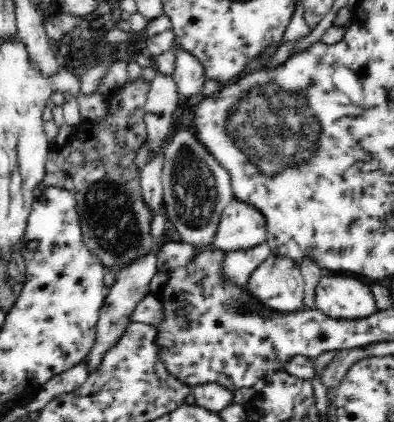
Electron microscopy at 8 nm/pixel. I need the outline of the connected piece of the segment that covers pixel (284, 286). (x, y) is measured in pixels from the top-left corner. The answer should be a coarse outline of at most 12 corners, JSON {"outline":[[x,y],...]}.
{"outline":[[270,255],[248,289],[277,312],[304,308],[295,261]]}

